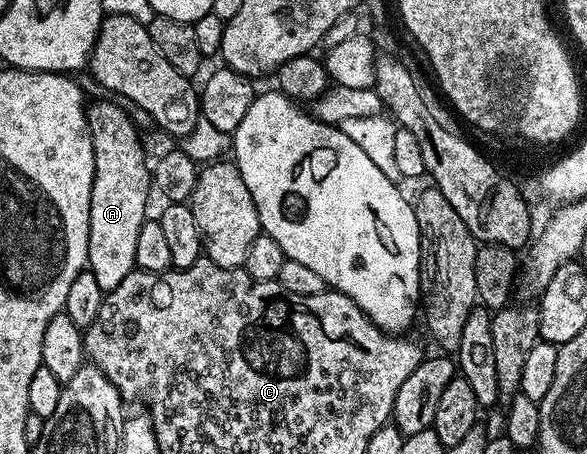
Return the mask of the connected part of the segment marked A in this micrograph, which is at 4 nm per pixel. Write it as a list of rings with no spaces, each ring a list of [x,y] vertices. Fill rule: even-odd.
[[[100,100],[93,108],[91,105],[87,109],[90,138],[94,146],[94,190],[90,190],[87,267],[106,294],[136,268],[138,230],[142,230],[149,215],[148,188],[150,192],[153,187],[150,160],[144,157],[135,122],[119,108],[119,103],[108,100]]]

